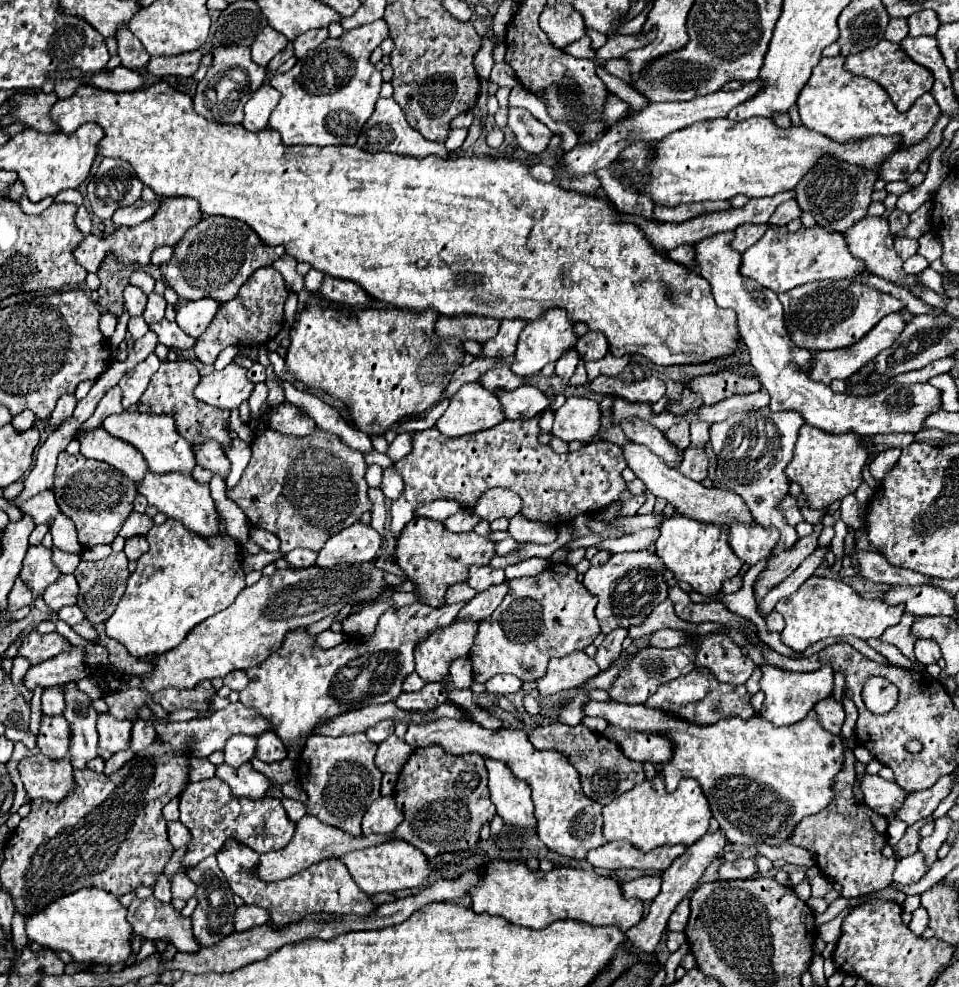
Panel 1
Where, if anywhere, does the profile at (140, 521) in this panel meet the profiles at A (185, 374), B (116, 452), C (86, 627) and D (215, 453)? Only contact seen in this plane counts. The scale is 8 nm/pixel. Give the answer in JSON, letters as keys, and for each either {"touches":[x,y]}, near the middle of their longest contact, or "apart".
{"A":"apart","B":"apart","C":"apart","D":"apart"}

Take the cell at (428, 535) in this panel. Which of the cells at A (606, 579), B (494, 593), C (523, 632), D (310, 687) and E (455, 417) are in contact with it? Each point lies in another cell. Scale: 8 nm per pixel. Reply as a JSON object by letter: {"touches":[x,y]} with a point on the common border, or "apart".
{"A":"apart","B":"apart","C":"apart","D":{"touches":[430,605]},"E":"apart"}

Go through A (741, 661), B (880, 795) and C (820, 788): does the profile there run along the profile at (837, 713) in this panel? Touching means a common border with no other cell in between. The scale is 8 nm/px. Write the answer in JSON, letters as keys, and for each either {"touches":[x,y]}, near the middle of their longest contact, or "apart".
{"A":"apart","B":"apart","C":{"touches":[822,726]}}

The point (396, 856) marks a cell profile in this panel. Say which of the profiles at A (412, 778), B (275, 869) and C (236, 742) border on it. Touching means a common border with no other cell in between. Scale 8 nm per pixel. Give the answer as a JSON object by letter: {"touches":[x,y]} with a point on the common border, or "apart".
{"A":{"touches":[414,847]},"B":{"touches":[367,846]},"C":"apart"}

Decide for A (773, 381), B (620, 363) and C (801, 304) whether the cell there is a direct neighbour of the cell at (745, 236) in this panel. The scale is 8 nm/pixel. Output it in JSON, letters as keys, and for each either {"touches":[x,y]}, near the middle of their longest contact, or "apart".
{"A":{"touches":[732,247]},"B":"apart","C":"apart"}

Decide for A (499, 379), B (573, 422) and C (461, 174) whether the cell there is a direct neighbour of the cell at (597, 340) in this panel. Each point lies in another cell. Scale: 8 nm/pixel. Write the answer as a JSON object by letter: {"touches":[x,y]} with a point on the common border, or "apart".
{"A":"apart","B":"apart","C":{"touches":[604,336]}}

